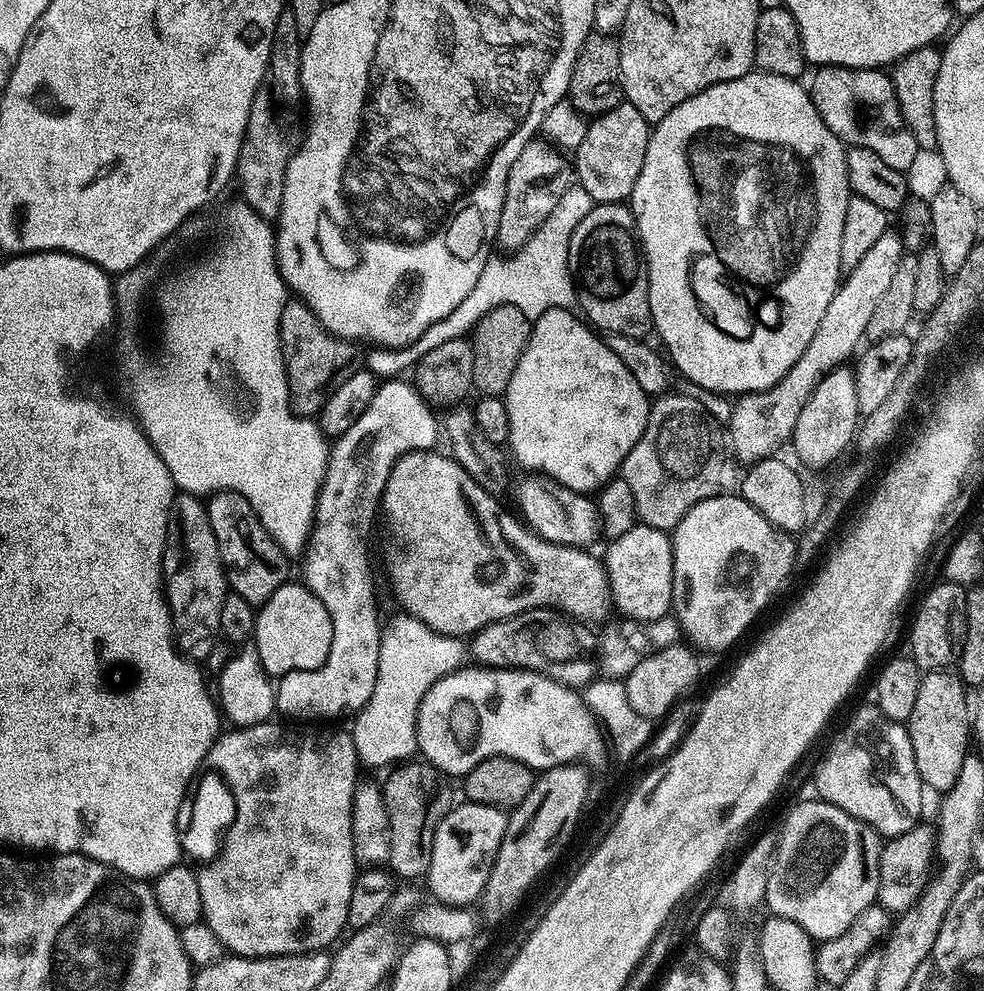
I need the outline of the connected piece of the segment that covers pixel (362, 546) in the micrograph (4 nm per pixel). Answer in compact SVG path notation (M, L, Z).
M397 378L395 380L383 381L377 387L374 398L370 402L370 406L366 406L366 410L358 418L358 422L354 422L354 426L350 426L350 430L346 430L346 434L335 437L334 443L331 445L328 453L328 465L324 471L324 480L320 483L320 492L316 496L316 514L312 521L312 529L308 533L306 547L302 553L302 561L304 560L304 577L302 583L304 587L310 589L318 598L318 602L322 602L322 606L326 606L326 610L330 614L330 622L332 623L332 641L330 642L330 654L326 654L326 662L322 662L322 666L318 666L309 672L298 672L290 676L286 676L275 681L275 711L284 716L289 716L289 721L300 722L296 720L332 720L335 716L348 716L361 712L366 706L366 702L370 702L370 694L374 694L374 682L378 678L378 650L380 649L380 633L382 631L382 620L376 617L376 588L372 585L372 568L368 565L368 535L372 532L372 523L377 523L378 513L382 508L382 497L384 487L390 478L392 468L396 462L403 458L407 452L427 452L435 449L436 436L438 440L438 416L435 416L433 409L428 402L423 400L411 383L407 384L407 379Z

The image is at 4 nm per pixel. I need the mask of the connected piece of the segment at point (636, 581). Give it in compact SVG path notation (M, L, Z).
M636 523L626 534L611 541L608 553L602 556L608 574L611 603L621 617L629 620L657 620L672 612L672 537L665 529Z

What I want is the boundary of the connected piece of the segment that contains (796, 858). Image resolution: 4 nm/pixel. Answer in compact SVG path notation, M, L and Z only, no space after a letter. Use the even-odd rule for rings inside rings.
M819 798L811 799L794 805L784 820L784 833L778 836L776 859L772 862L772 873L764 899L771 915L798 922L813 941L823 942L838 938L838 934L846 931L854 918L862 914L862 910L877 903L880 894L882 837L868 824L838 810L838 806L826 804Z

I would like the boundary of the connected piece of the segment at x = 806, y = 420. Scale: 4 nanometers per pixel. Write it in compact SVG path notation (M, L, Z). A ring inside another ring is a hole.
M848 366L833 368L825 374L814 390L810 402L802 406L798 422L792 431L790 448L808 468L824 468L832 464L844 451L849 451L857 432L862 413L856 398L856 378Z

